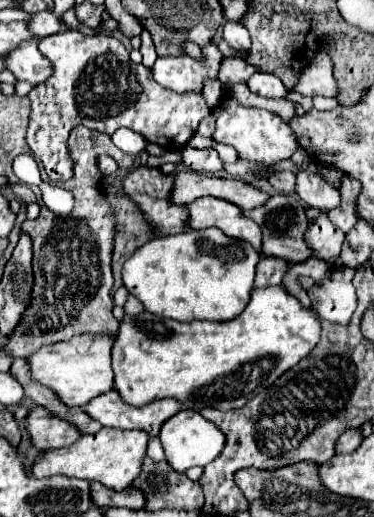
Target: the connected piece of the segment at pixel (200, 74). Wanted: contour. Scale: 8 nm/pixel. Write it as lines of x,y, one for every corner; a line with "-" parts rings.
209,43
203,47
205,61
195,61
189,55
181,57
159,57
151,69
157,83
177,93
201,91
205,77
217,77
219,63
223,59
221,51

